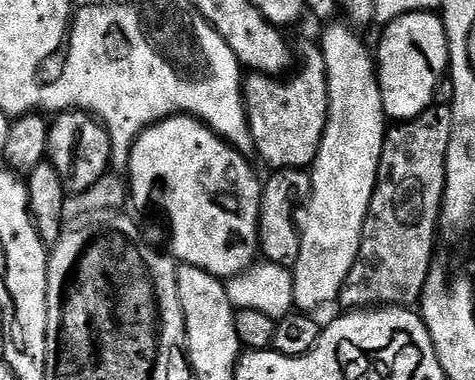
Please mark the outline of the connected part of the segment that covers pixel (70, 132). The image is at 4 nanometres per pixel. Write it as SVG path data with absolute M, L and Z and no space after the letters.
M61 111L51 120L48 129L48 158L47 162L54 164L58 169L58 177L62 177L65 192L82 193L82 189L90 189L98 177L109 174L112 162L112 142L108 130L103 123L87 111Z

